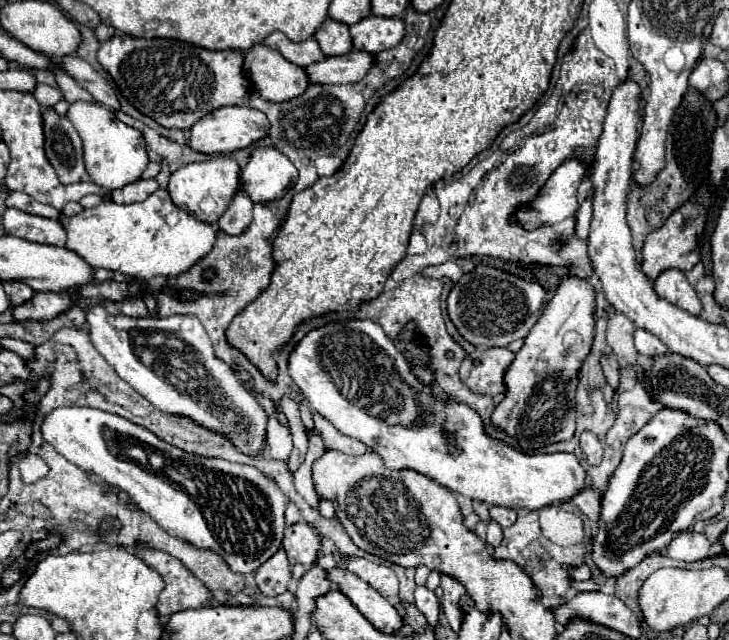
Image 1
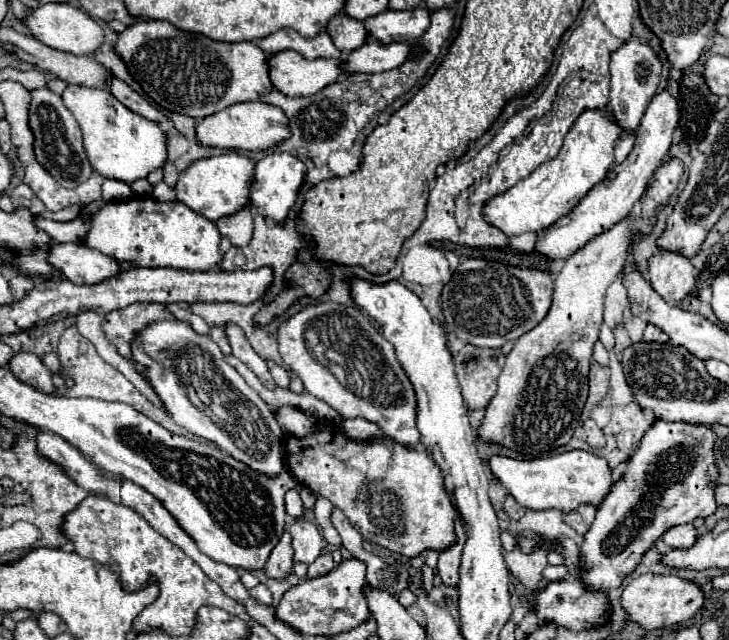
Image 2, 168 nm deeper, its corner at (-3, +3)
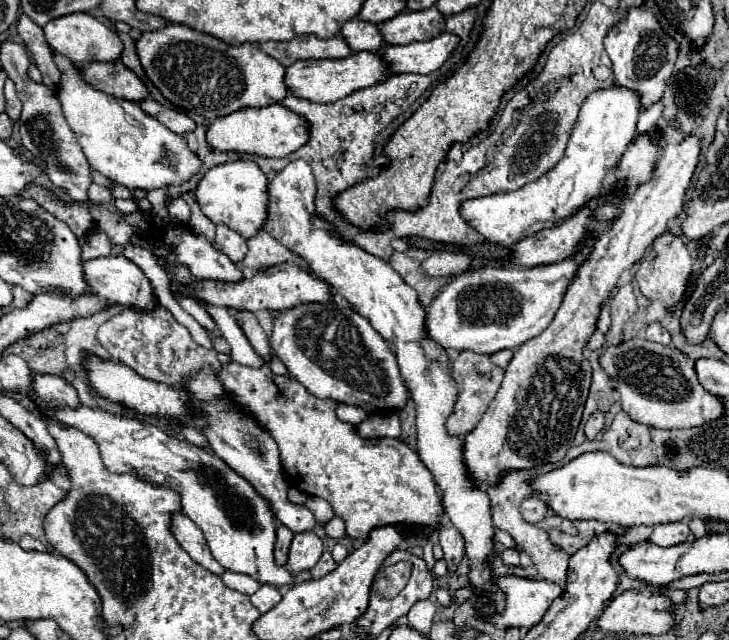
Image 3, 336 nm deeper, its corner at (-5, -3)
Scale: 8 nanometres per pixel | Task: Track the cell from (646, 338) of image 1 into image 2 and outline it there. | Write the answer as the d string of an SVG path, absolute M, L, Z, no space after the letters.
M648 324L646 330L644 330L644 340L646 342L668 342L668 336L660 328Z

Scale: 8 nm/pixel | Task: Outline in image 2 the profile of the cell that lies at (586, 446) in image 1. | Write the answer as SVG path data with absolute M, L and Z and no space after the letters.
M586 420L584 422L584 430L586 430L586 440L592 448L602 448L606 446L606 440L604 440L604 434L602 430L592 422L592 420Z

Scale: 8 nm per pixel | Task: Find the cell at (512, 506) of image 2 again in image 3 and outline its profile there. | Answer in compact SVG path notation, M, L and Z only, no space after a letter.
M532 496L532 498L526 498L522 502L522 508L520 510L522 510L522 516L524 516L526 522L536 524L536 522L540 522L540 520L546 518L546 512L550 508L548 508L548 504L544 500L540 500L538 496Z

